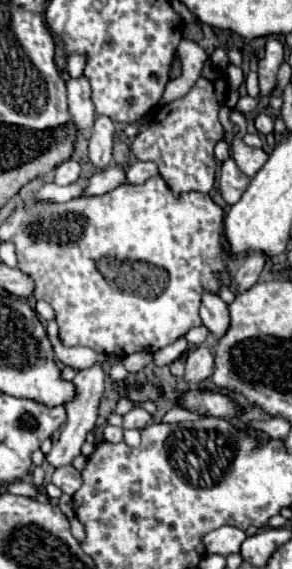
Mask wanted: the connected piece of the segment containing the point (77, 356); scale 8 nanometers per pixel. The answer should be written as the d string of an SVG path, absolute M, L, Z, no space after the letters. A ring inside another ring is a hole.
M51 320L47 324L47 334L49 334L49 340L53 344L53 350L55 350L55 356L61 364L65 366L71 366L75 370L81 370L81 368L89 368L93 362L101 360L101 362L107 362L105 356L89 350L89 348L83 348L83 346L75 346L75 348L67 348L63 346L63 342L59 340L59 334L57 334L57 322Z

